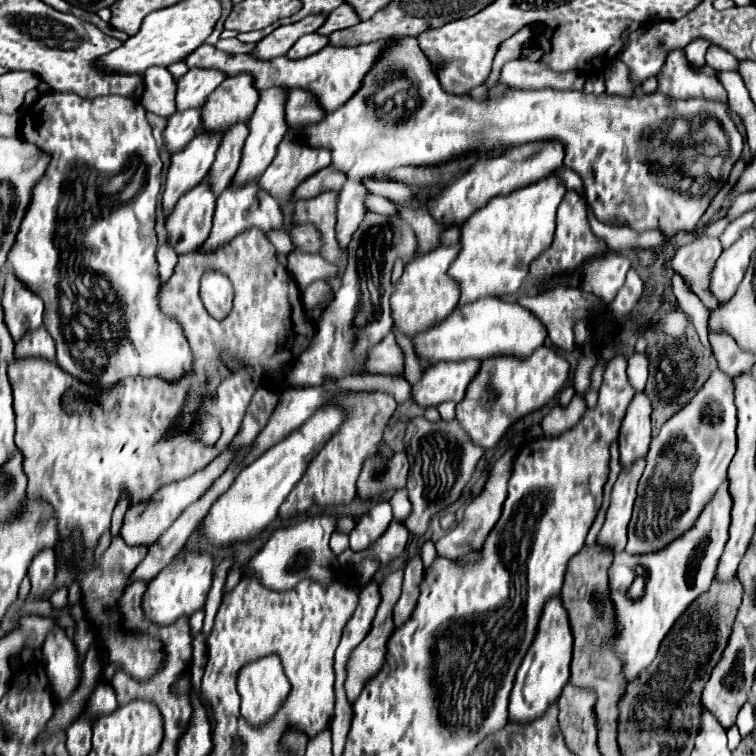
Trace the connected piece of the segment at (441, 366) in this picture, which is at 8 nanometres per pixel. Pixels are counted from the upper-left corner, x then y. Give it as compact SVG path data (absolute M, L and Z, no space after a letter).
M460 361L460 363L438 363L412 385L412 399L420 407L434 407L444 401L462 401L468 381L480 369L480 361Z

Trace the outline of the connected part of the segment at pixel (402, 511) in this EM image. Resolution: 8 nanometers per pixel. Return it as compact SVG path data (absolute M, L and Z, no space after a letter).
M406 488L398 489L390 499L390 505L394 509L394 519L404 521L412 509L410 501L408 501L408 493Z

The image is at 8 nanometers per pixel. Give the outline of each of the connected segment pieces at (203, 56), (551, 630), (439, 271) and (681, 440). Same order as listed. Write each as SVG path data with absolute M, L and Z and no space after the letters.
M376 41L368 45L356 45L356 47L332 47L328 45L320 53L314 53L306 59L288 59L288 57L276 57L276 59L258 59L254 55L234 55L226 51L218 51L214 45L200 45L196 53L190 53L184 63L188 67L204 67L204 69L220 69L228 77L238 75L238 73L250 73L256 81L256 87L264 85L288 85L292 87L304 87L312 91L318 97L318 103L330 113L340 109L362 85L364 73L376 65L376 57L384 53L384 49L390 45L390 41Z
M554 597L544 605L536 629L536 641L532 641L510 693L510 721L528 723L540 717L560 695L564 685L570 679L570 659L572 659L572 631L568 623L568 613L560 601Z
M460 243L456 245L440 245L438 249L414 257L406 267L404 275L392 289L392 319L394 329L400 333L406 333L408 337L414 337L416 333L422 333L430 329L436 321L442 321L452 309L458 305L460 299L460 287L458 281L448 275L448 267L460 253Z
M716 369L710 373L708 383L692 397L684 409L674 413L660 429L660 433L652 439L650 451L646 455L646 469L638 483L638 497L634 503L632 521L628 525L628 553L652 553L664 549L670 541L674 541L678 535L686 533L704 505L712 499L716 489L726 479L728 465L736 453L736 405L734 405L734 385L732 377L728 377L724 371Z

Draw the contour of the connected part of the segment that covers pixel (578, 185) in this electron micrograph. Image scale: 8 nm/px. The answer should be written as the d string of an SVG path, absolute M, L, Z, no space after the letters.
M560 167L560 171L558 171L558 173L562 173L562 181L564 181L566 189L576 191L578 195L584 195L584 185L582 185L582 181L580 181L578 173L572 173L572 171L570 171L570 169L566 169L566 167Z

